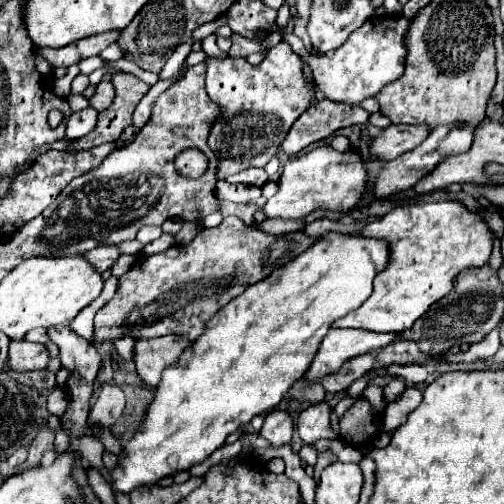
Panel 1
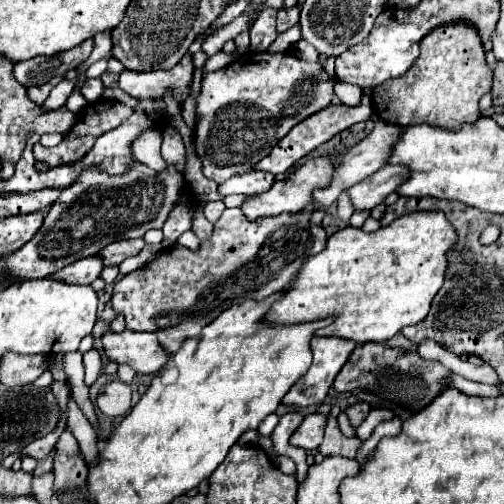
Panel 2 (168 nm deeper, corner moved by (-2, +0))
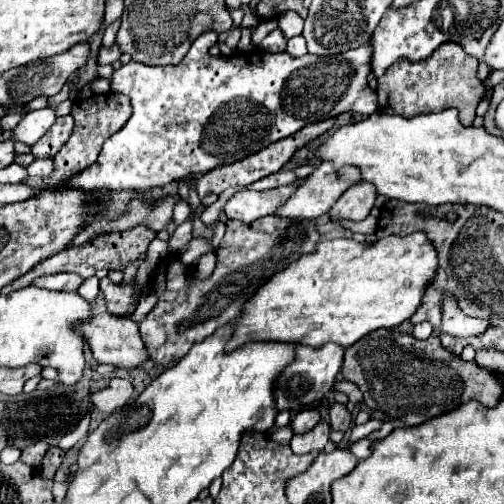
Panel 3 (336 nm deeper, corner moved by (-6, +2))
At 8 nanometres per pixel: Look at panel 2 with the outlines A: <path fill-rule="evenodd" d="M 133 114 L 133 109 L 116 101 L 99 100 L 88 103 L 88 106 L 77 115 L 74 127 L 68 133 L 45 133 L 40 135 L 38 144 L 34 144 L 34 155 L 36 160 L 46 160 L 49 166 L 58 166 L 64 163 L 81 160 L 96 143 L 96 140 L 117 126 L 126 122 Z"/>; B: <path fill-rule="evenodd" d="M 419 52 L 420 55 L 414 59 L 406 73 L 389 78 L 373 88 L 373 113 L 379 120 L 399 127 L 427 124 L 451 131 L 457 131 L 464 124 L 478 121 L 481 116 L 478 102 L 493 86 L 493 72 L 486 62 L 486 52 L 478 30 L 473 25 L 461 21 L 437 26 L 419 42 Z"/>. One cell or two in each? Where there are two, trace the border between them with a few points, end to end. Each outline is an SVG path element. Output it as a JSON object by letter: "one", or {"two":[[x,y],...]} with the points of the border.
{"A":{"two":[[65,133],[54,146],[46,147],[38,144]]},"B":"one"}

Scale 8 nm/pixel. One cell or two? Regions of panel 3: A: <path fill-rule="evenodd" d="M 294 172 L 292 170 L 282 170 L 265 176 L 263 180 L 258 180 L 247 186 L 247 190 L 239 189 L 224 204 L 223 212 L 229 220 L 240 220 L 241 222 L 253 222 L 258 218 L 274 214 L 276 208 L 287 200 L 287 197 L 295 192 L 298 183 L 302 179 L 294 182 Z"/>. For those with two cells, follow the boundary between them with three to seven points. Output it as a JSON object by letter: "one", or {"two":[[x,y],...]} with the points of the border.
{"A":{"two":[[292,183],[262,190],[248,189]]}}

